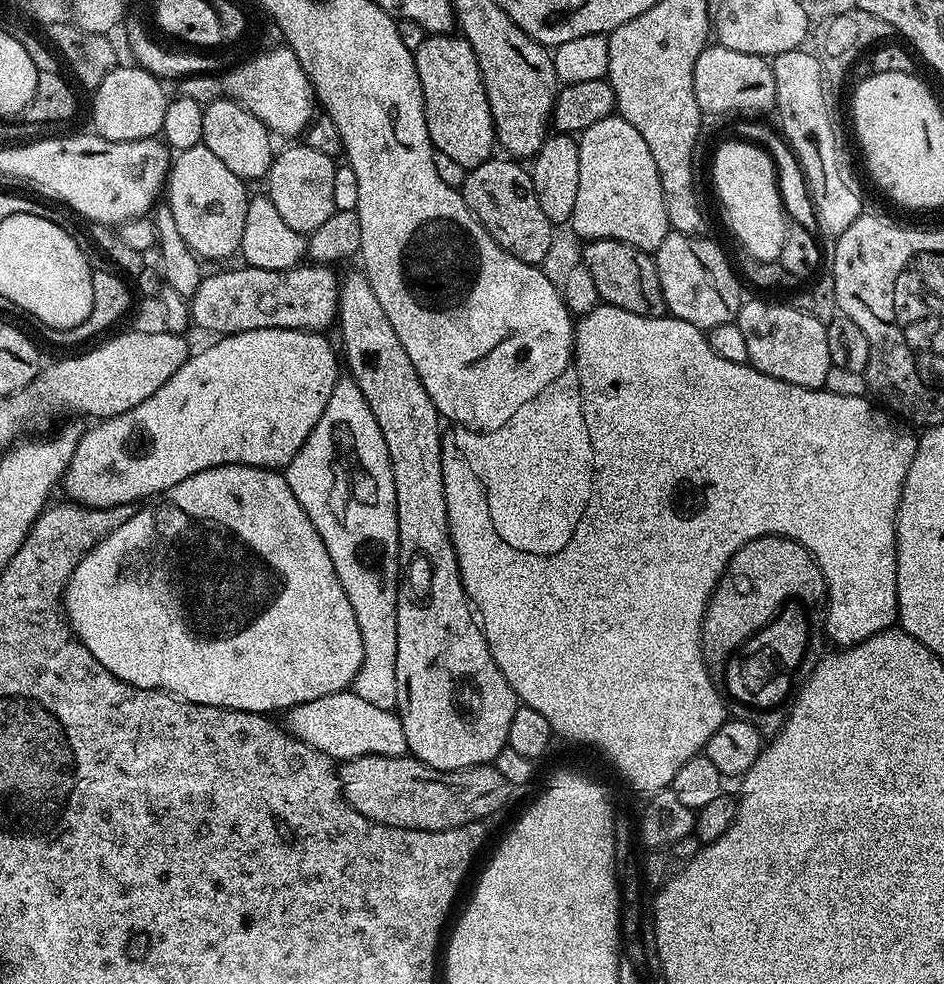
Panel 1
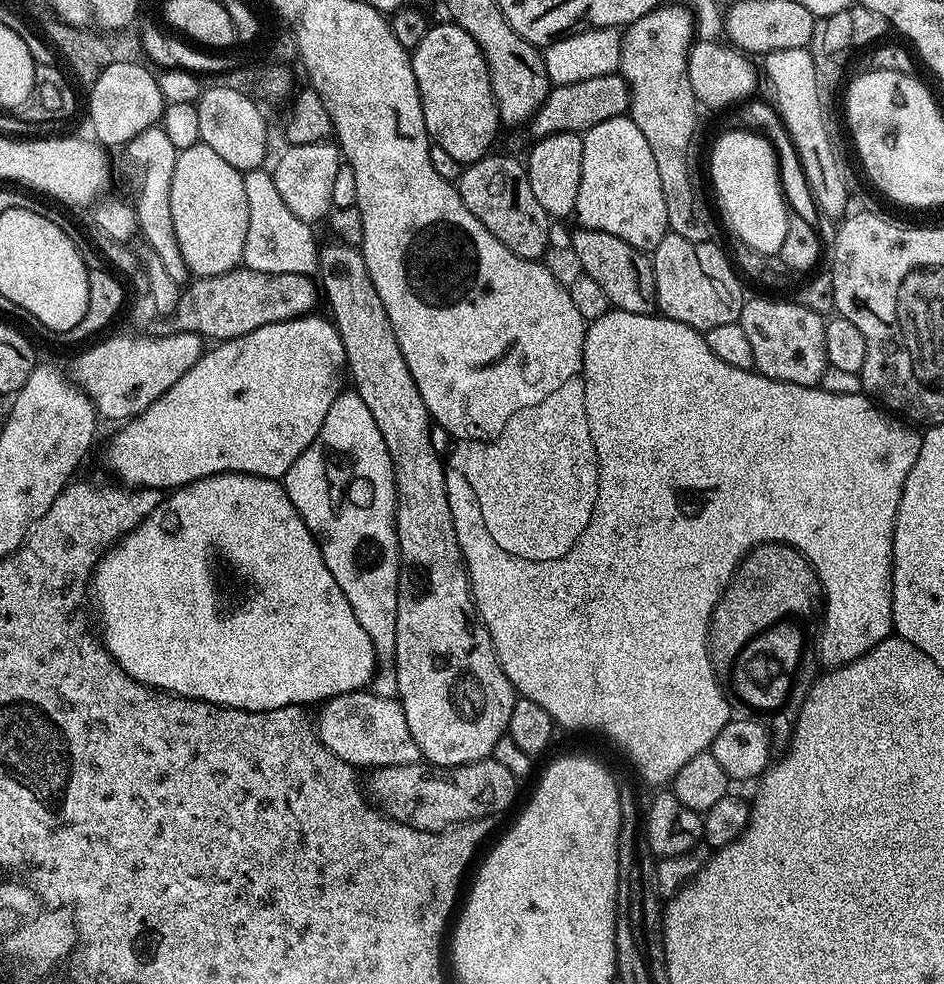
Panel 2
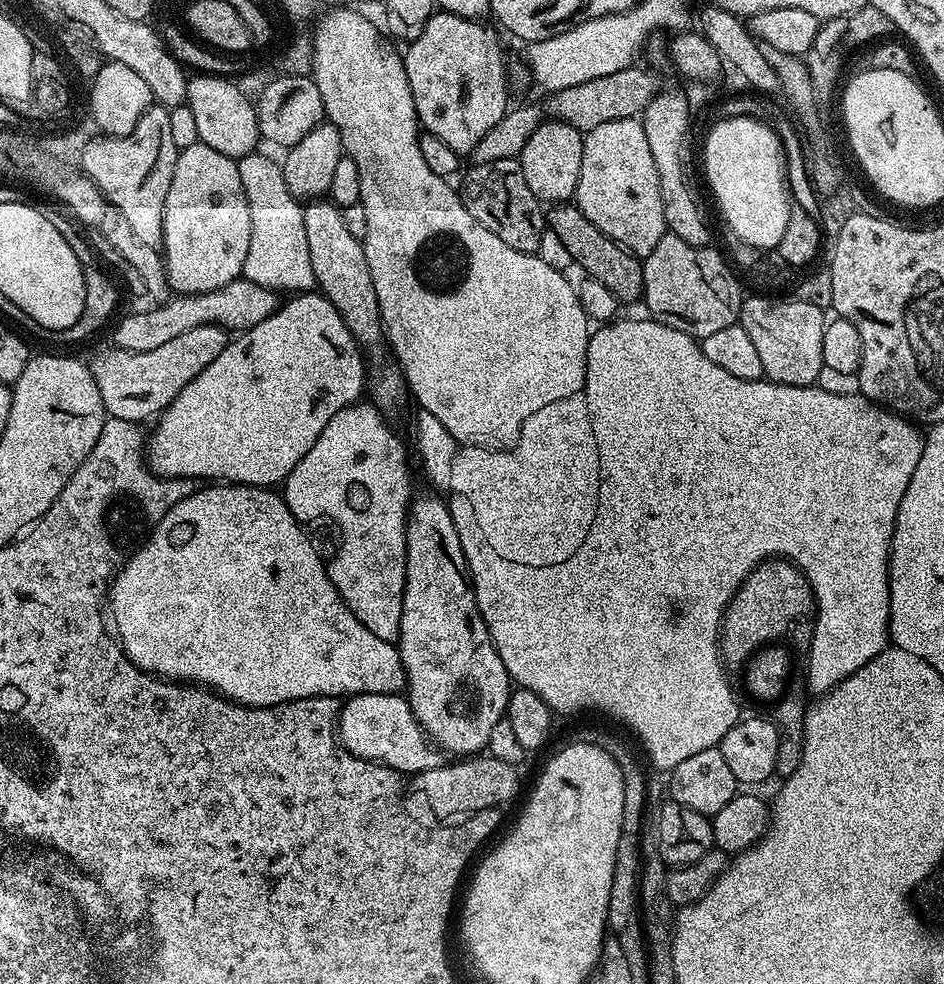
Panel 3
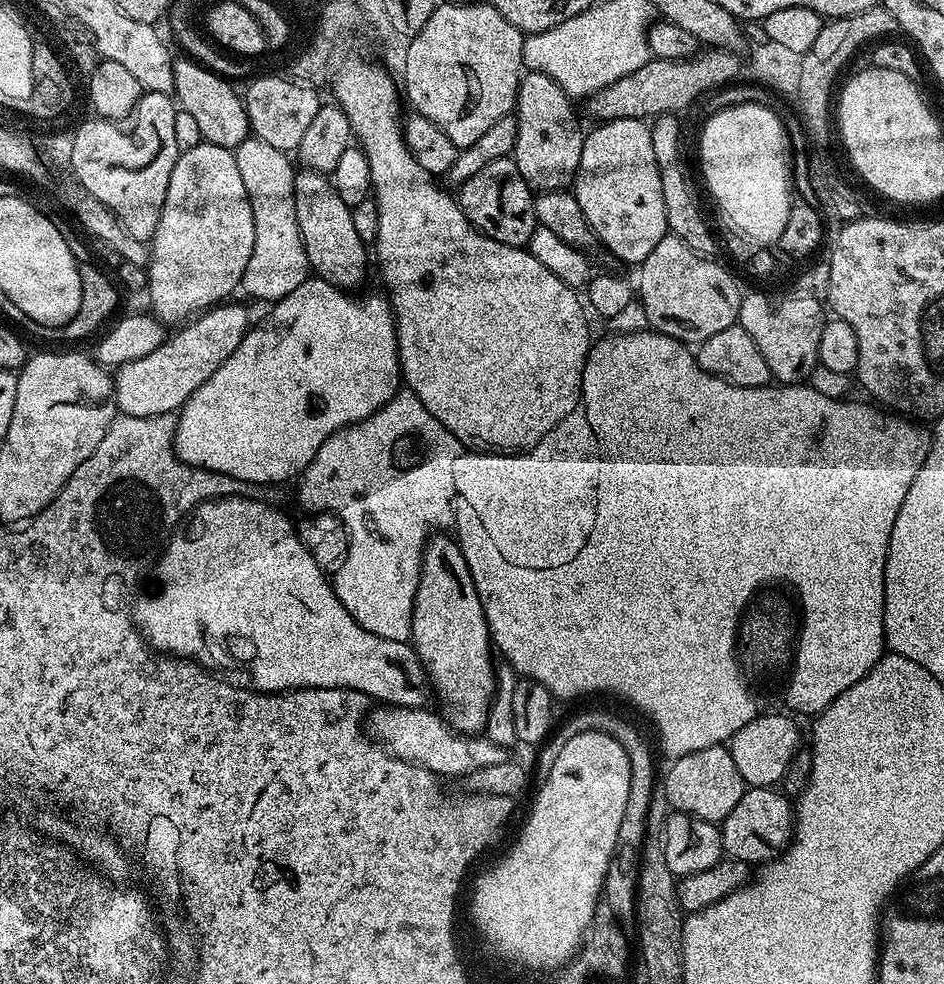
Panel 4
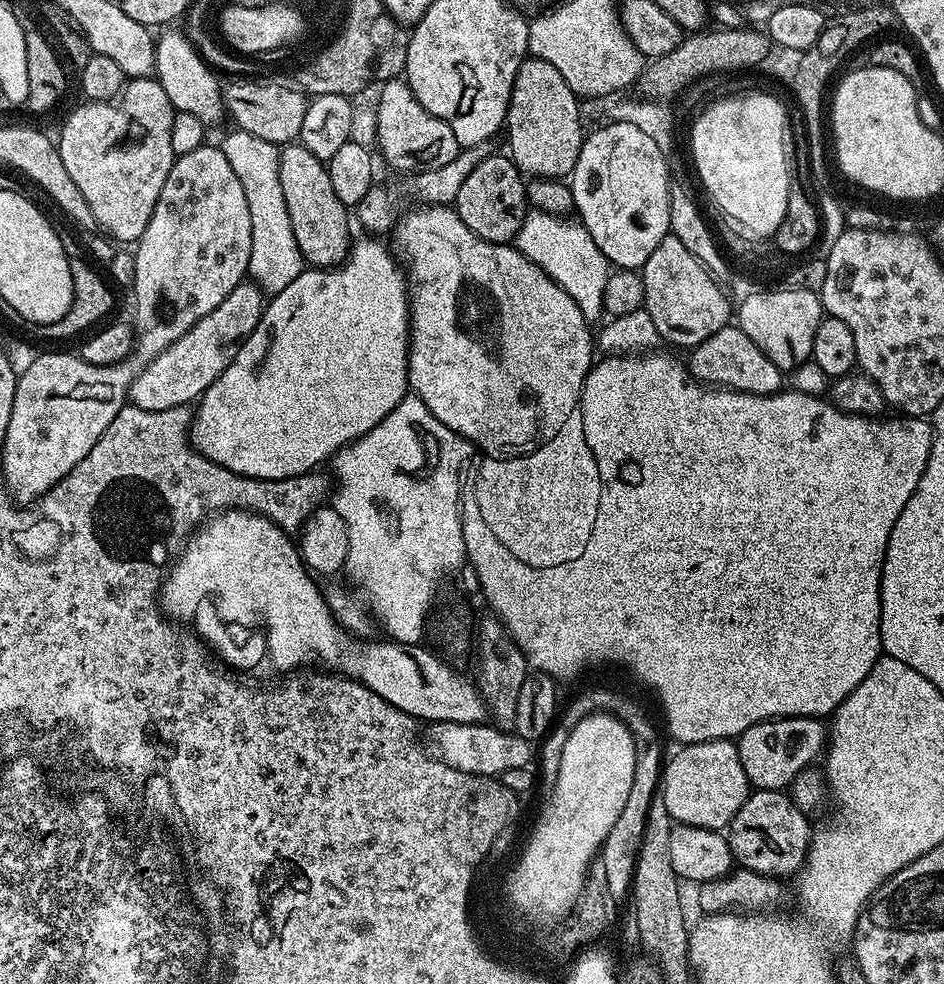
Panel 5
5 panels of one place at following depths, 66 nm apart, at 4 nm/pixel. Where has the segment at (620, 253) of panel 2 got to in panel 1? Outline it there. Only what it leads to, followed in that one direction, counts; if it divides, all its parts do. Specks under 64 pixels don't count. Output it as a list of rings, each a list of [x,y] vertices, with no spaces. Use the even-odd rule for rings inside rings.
[[[616,239],[587,241],[583,247],[582,266],[590,271],[603,303],[618,306],[639,317],[660,317],[667,313],[655,259],[649,253]]]

